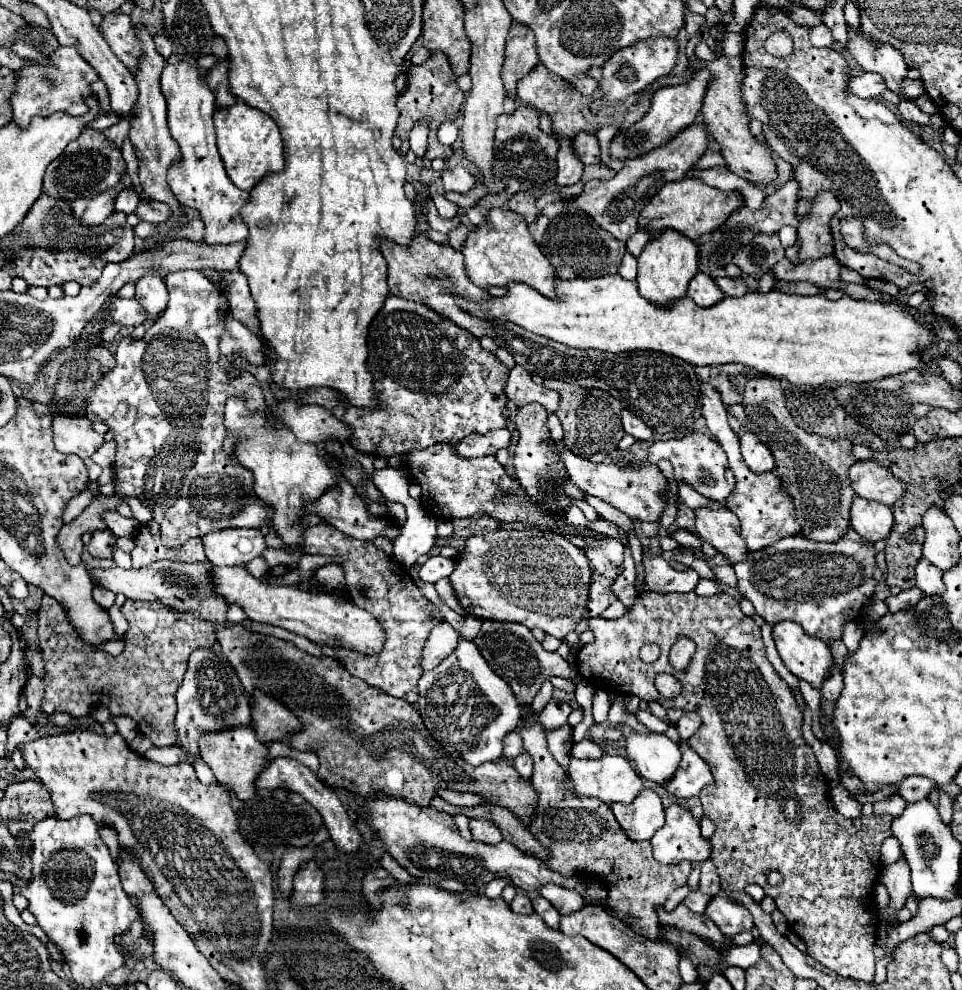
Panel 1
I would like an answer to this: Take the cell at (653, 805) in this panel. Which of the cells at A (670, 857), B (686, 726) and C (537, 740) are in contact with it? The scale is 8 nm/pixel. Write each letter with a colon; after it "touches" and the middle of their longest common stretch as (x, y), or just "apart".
A: touches (661, 826)
B: apart
C: touches (623, 829)

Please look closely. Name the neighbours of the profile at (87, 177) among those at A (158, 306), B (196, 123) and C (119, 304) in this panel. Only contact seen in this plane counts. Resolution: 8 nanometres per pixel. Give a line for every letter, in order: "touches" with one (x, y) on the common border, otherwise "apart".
A: apart
B: apart
C: apart

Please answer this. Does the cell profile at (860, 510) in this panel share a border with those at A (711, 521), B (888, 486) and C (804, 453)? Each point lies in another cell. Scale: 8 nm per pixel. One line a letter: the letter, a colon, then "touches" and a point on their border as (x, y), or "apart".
A: apart
B: touches (873, 500)
C: touches (849, 510)

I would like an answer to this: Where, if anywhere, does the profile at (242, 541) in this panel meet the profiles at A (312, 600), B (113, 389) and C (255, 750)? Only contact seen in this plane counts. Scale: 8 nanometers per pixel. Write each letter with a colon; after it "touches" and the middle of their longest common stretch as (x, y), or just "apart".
A: touches (227, 565)
B: touches (231, 527)
C: apart

